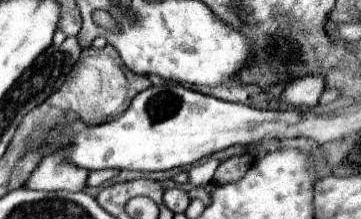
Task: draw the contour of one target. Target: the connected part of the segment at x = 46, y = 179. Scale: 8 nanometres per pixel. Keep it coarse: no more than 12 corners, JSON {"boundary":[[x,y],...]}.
{"boundary":[[44,157],[22,187],[34,191],[82,191],[86,169]]}

